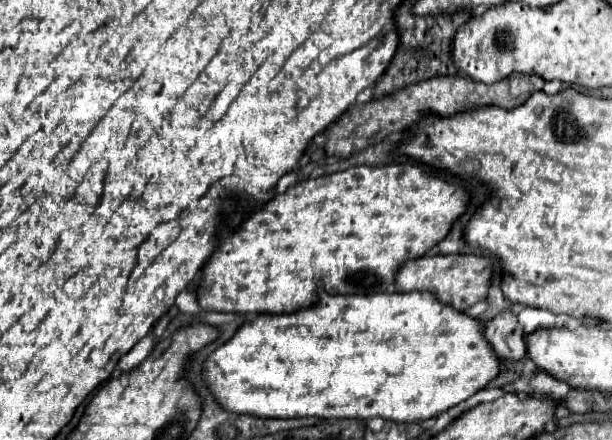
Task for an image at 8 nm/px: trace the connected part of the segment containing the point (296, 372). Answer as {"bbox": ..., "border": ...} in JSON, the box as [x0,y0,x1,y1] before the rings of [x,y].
{"bbox":[203,292,501,422],"border":[[[319,292],[319,304],[297,310],[293,314],[261,314],[255,320],[243,324],[237,334],[223,346],[219,346],[205,362],[205,374],[203,378],[209,384],[209,390],[213,392],[215,400],[235,414],[251,414],[261,418],[303,418],[303,416],[315,416],[315,418],[385,418],[393,422],[421,422],[429,418],[437,418],[441,412],[447,412],[449,408],[457,406],[459,402],[467,400],[475,392],[483,390],[491,380],[495,380],[501,372],[501,358],[493,352],[491,344],[485,340],[479,320],[471,318],[469,314],[457,314],[457,310],[445,310],[445,306],[437,306],[429,294],[369,294],[369,296],[329,296],[325,292]]]}

